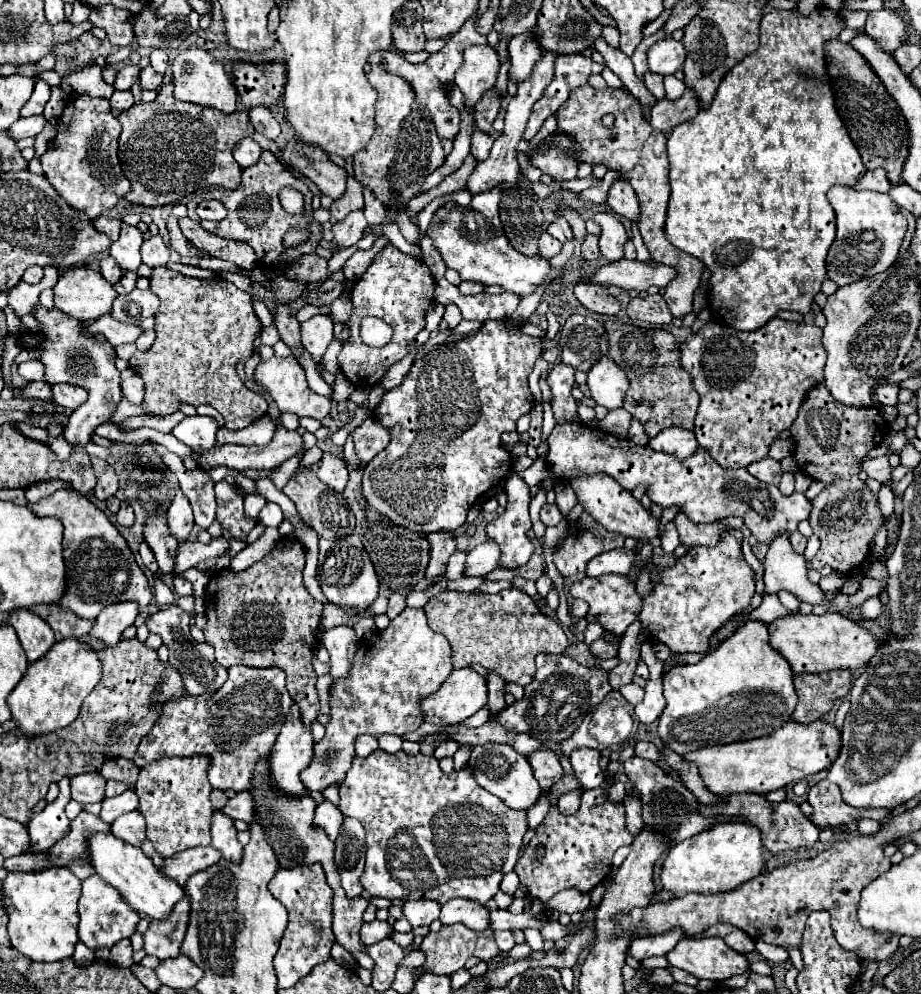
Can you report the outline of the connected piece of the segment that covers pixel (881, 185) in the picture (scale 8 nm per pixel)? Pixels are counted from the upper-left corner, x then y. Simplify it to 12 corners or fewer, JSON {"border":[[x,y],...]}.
{"border":[[884,169],[866,171],[856,189],[888,193],[892,183]]}

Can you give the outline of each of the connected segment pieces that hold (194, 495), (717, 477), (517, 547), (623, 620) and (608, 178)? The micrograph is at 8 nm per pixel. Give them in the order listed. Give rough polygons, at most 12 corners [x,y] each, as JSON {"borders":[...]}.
{"borders":[[[154,445],[194,509],[196,525],[208,529],[216,517],[214,481],[200,467]],[[578,421],[556,425],[554,479],[606,473],[650,487],[698,525],[744,517],[760,543],[812,505],[704,447],[686,459]],[[506,481],[504,515],[486,525],[500,547],[498,567],[518,569],[534,553],[528,539],[528,485]],[[624,575],[586,577],[570,587],[590,605],[588,621],[626,631],[642,599]],[[616,173],[604,175],[600,186],[584,190],[580,196],[600,206],[606,202]]]}

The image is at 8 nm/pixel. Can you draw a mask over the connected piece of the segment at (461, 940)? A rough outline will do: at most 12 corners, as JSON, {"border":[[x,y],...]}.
{"border":[[462,924],[430,931],[424,967],[452,975],[468,957],[498,955],[494,931]]}

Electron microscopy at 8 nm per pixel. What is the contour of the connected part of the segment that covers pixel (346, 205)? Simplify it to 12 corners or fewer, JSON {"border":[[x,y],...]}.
{"border":[[348,177],[346,191],[330,205],[332,219],[364,207],[362,185]]}

